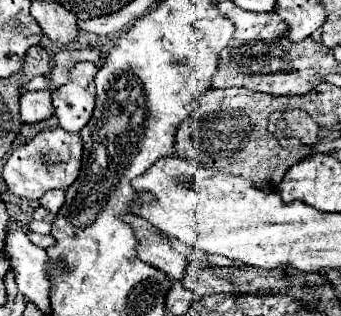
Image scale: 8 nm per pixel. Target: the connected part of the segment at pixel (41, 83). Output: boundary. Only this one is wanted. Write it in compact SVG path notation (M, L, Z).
M37 76L29 81L27 84L24 84L19 89L19 94L22 95L27 91L32 90L42 90L49 87L49 82L44 76Z

